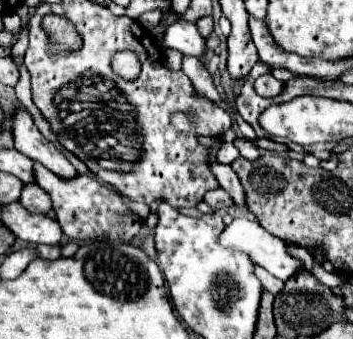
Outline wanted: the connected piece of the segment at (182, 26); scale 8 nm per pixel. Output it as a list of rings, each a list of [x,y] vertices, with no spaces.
[[[177,19],[173,25],[167,27],[165,45],[169,49],[181,51],[183,55],[195,55],[195,57],[201,57],[207,51],[205,41],[197,31],[197,25],[185,19]]]

